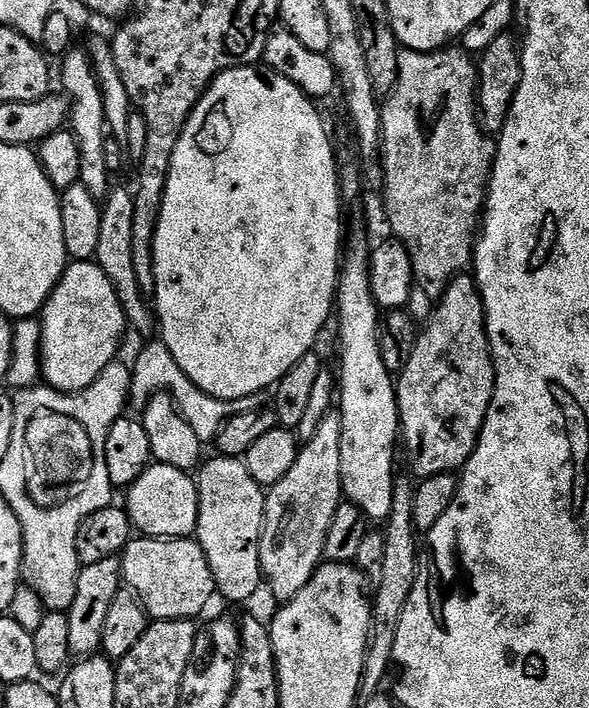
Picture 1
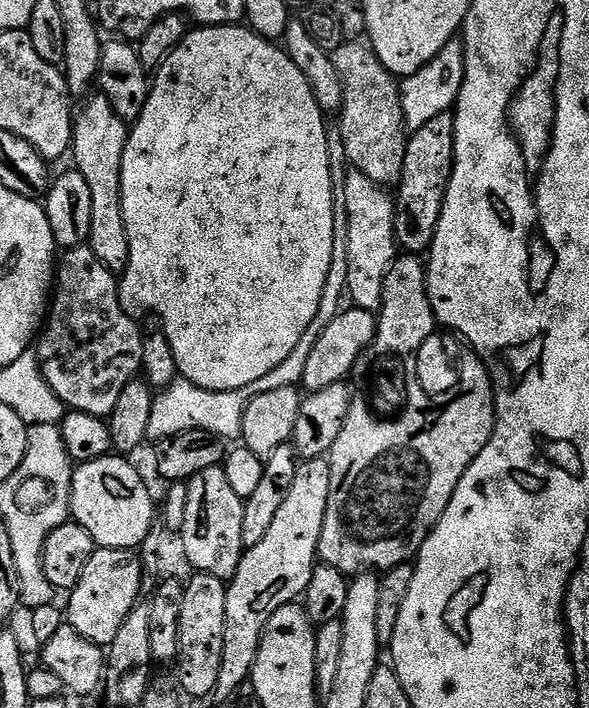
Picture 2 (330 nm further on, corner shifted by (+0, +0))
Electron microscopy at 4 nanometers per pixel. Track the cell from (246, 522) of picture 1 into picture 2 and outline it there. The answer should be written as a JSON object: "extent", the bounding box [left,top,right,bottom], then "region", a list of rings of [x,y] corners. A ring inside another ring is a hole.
{"extent":[184,467,246,582],"region":[[[223,467],[202,470],[202,474],[187,481],[189,498],[186,501],[184,556],[196,572],[205,572],[225,582],[231,581],[246,551],[242,542],[244,500],[234,494]]]}

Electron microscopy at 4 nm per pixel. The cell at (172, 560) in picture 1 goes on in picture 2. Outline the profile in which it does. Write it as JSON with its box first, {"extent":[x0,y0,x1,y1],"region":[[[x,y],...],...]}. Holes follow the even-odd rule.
{"extent":[67,548,146,646],"region":[[[97,548],[92,553],[90,562],[86,562],[86,570],[82,570],[82,578],[70,590],[72,596],[68,600],[67,623],[82,638],[101,646],[111,645],[114,634],[118,634],[118,626],[126,622],[126,618],[141,603],[140,587],[144,584],[146,573],[142,560],[135,551],[126,548]]]}

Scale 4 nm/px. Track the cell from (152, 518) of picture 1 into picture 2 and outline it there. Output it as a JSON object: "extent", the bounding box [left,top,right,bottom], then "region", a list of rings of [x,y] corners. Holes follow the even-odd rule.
{"extent":[71,454,158,550],"region":[[[109,454],[94,462],[79,465],[72,473],[72,510],[71,519],[81,524],[96,543],[97,548],[126,548],[136,550],[143,545],[146,537],[154,530],[158,520],[158,504],[152,501],[152,492],[140,472],[131,464],[131,459],[120,454]]]}

